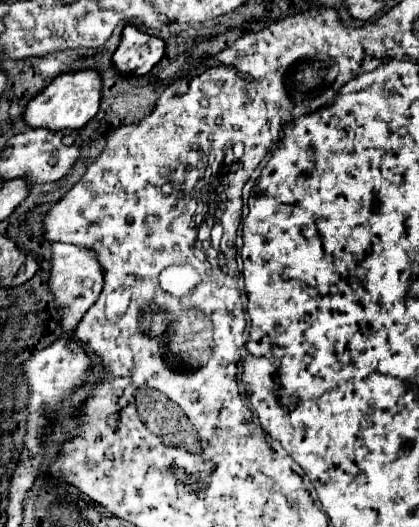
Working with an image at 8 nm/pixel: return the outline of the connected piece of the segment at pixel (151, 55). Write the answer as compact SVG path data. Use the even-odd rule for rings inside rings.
M125 26L121 42L111 56L111 64L121 76L145 76L163 54L165 44L161 38L143 34L137 26Z

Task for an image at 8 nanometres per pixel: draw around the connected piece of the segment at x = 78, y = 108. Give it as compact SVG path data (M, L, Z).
M95 70L61 74L27 102L23 112L23 122L29 128L45 128L51 132L61 132L67 128L79 130L97 114L99 100L101 100L99 90L101 90L101 78Z

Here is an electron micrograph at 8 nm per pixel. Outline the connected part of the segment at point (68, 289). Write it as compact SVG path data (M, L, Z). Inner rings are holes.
M55 242L51 244L51 270L49 270L49 292L55 296L57 312L61 316L59 324L65 334L71 334L73 328L81 322L83 314L97 302L101 288L103 288L103 272L101 266L95 258L95 254L87 248L81 246L71 246L71 244L61 244Z

